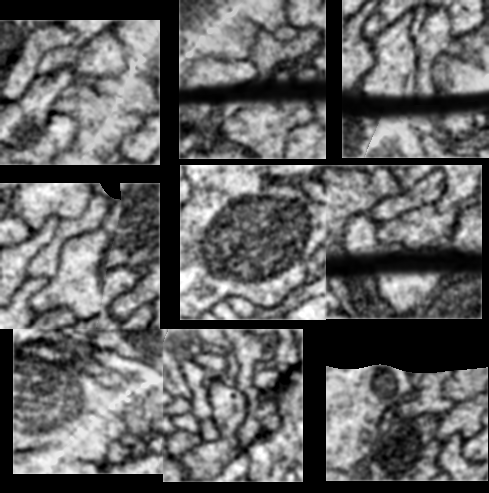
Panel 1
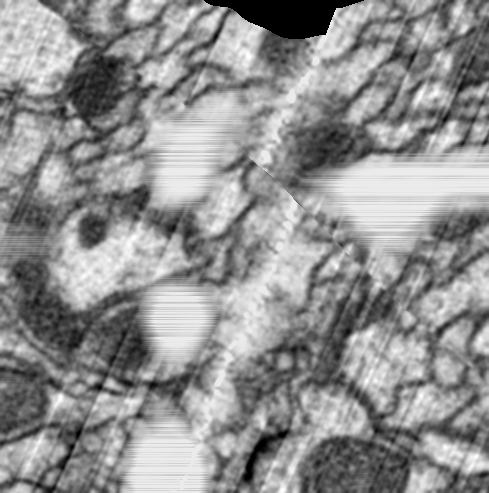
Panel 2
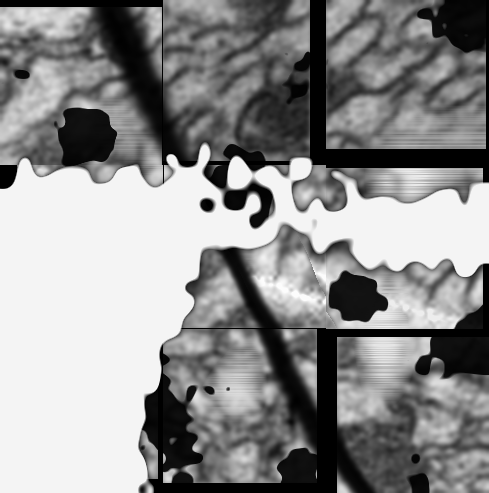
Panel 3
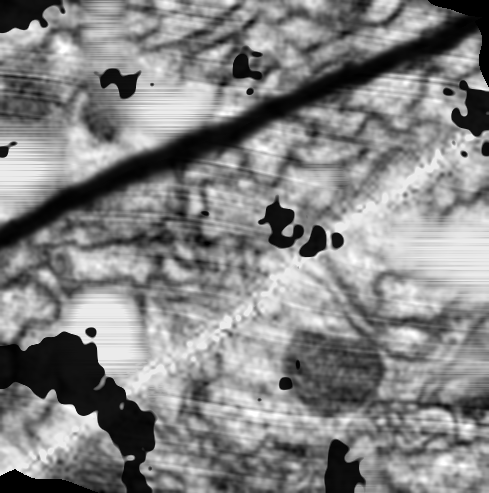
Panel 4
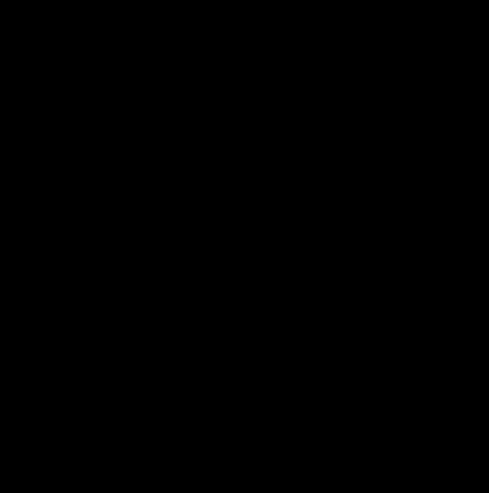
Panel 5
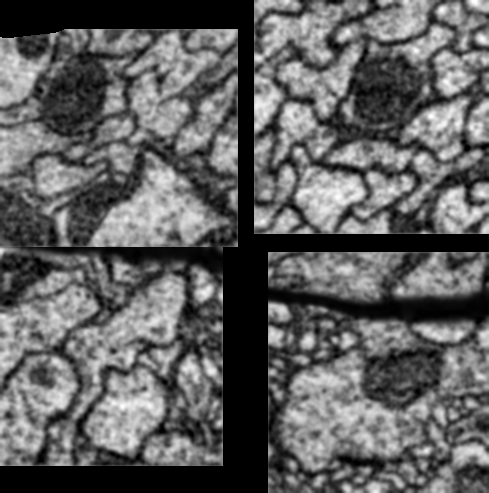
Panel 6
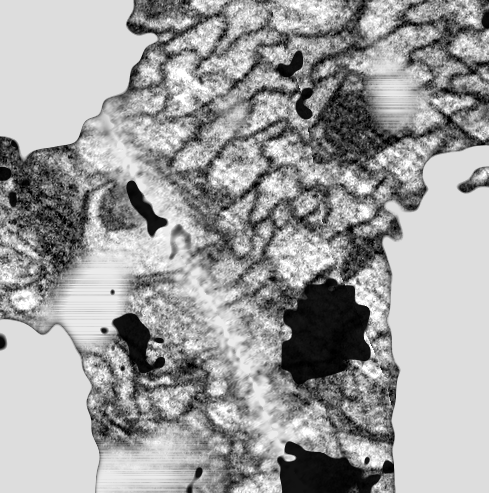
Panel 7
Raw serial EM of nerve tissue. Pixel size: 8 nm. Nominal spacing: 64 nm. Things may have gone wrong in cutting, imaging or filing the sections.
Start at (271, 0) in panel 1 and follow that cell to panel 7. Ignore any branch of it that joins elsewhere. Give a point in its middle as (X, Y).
(410, 161)

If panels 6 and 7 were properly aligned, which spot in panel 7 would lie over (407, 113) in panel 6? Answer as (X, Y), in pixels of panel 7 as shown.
(372, 148)

